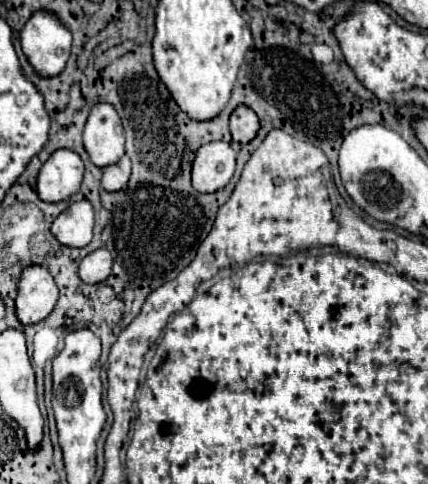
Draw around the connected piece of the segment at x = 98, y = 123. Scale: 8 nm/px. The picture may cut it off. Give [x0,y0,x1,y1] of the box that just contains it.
[83,103,125,167]

